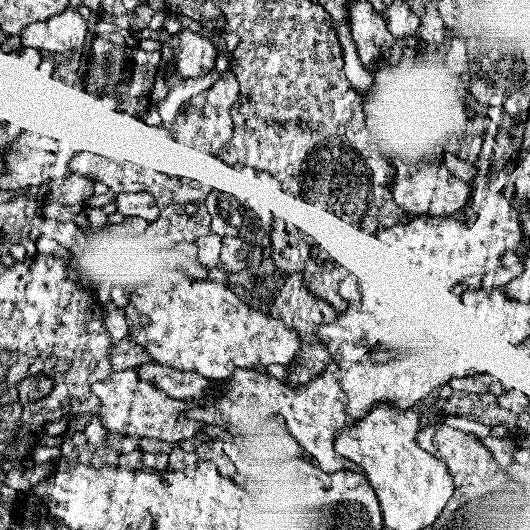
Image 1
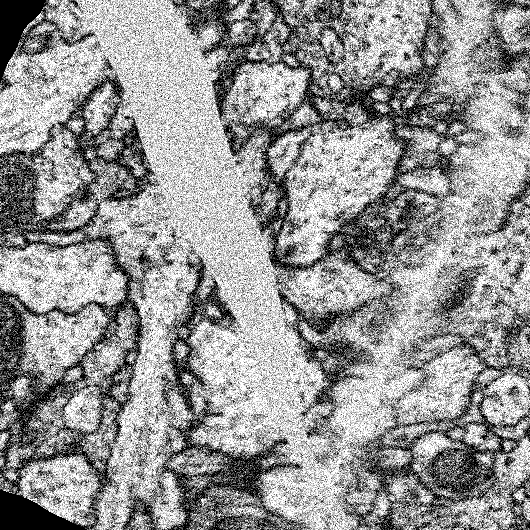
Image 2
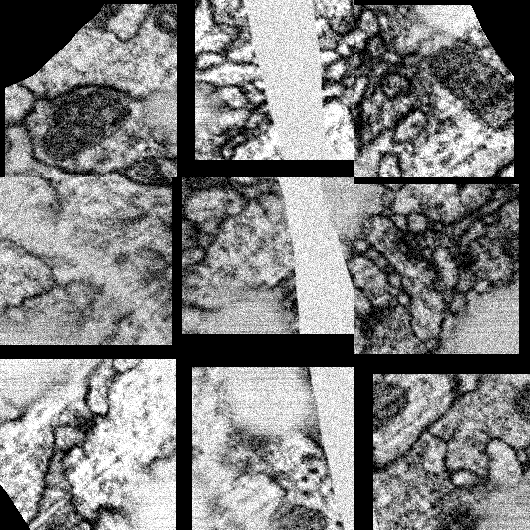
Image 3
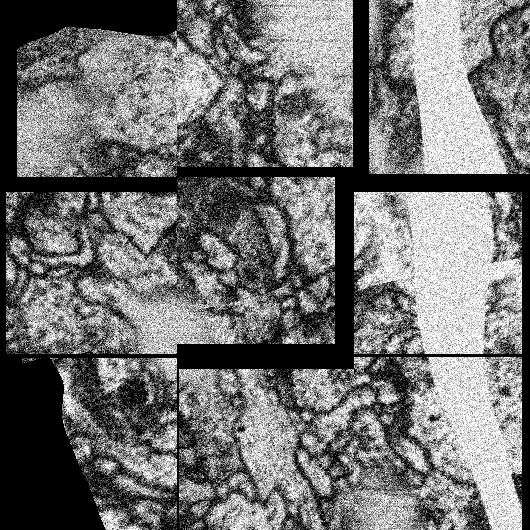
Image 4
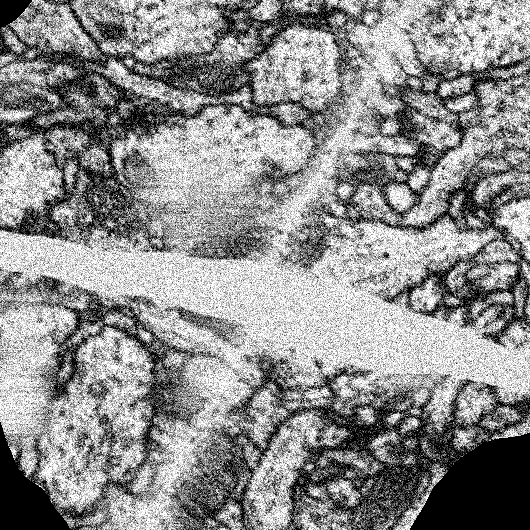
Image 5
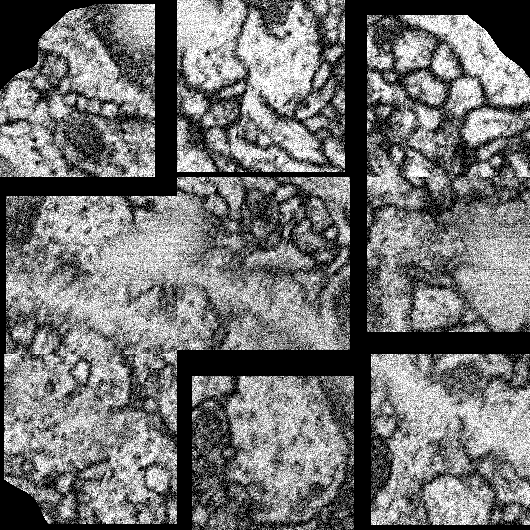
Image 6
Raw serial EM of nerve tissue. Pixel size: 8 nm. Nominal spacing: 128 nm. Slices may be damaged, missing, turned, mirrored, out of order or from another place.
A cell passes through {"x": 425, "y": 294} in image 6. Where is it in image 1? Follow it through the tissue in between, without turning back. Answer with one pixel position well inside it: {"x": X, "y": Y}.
{"x": 423, "y": 188}

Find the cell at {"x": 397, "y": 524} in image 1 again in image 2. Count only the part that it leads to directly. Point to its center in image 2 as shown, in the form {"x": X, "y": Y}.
{"x": 43, "y": 276}

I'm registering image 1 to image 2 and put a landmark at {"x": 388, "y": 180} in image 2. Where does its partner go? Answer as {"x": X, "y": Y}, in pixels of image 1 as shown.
{"x": 211, "y": 288}

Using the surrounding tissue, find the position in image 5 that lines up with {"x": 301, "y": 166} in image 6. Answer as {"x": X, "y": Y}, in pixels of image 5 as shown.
{"x": 423, "y": 219}

